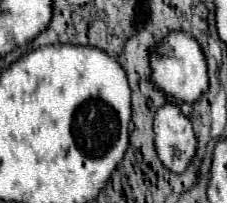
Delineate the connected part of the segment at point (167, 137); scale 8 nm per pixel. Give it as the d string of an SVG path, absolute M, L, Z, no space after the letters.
M165 103L155 113L153 133L155 151L161 163L173 173L183 173L197 145L191 121L181 113L179 107L175 107L173 103Z

